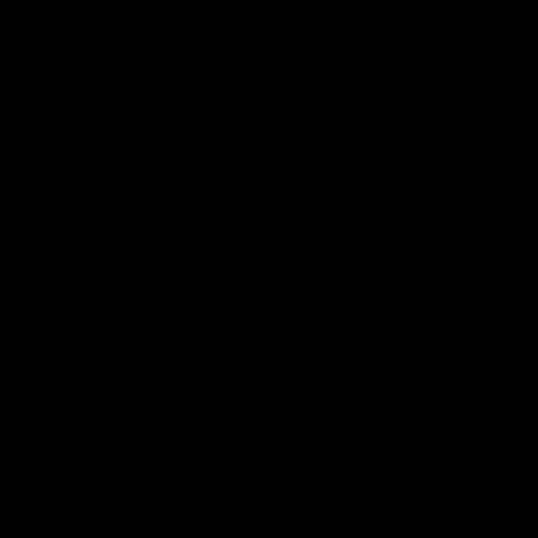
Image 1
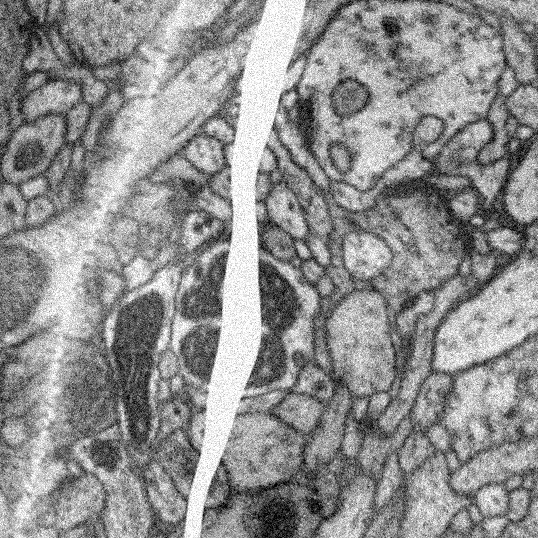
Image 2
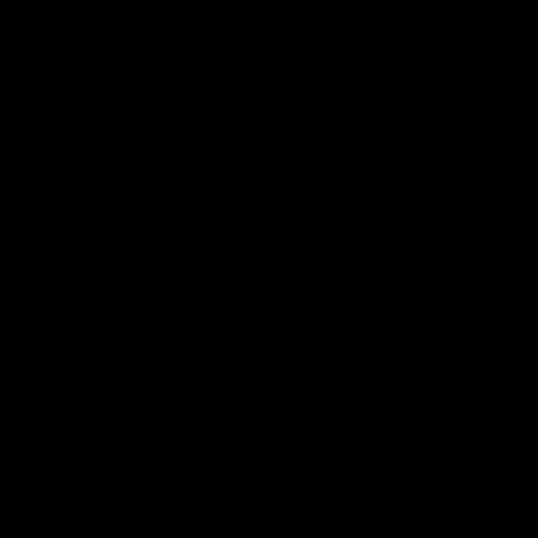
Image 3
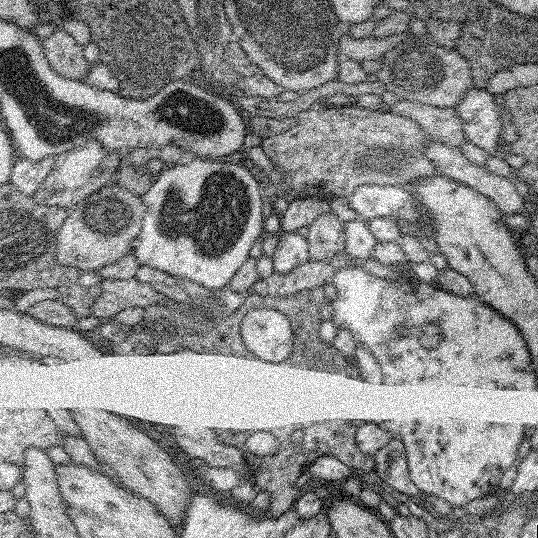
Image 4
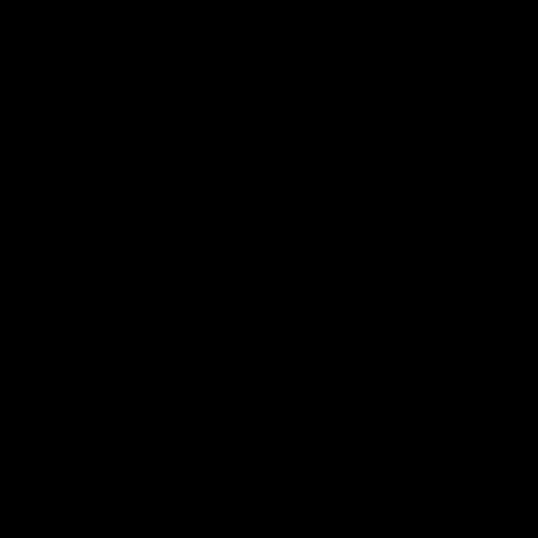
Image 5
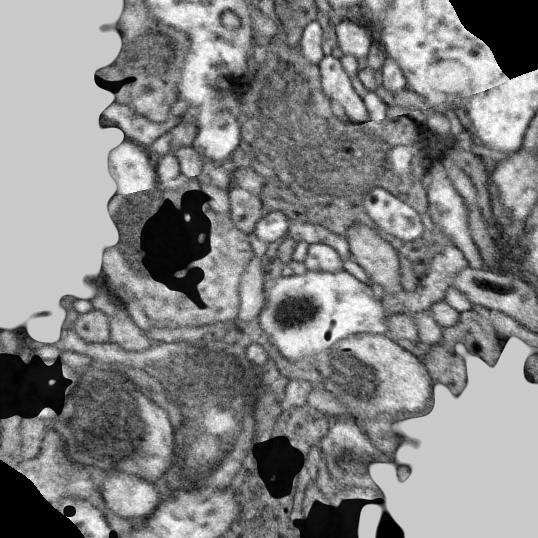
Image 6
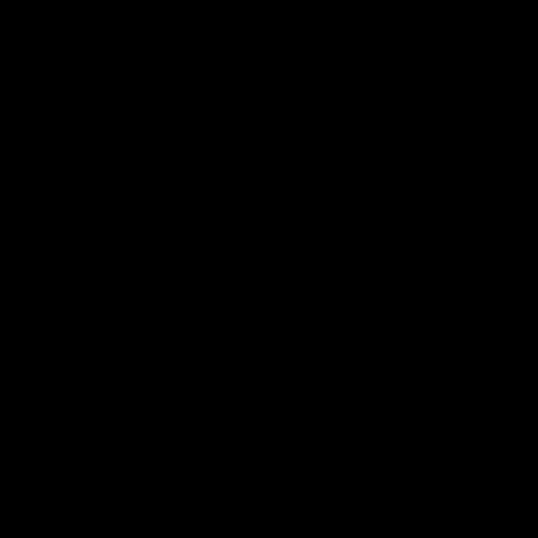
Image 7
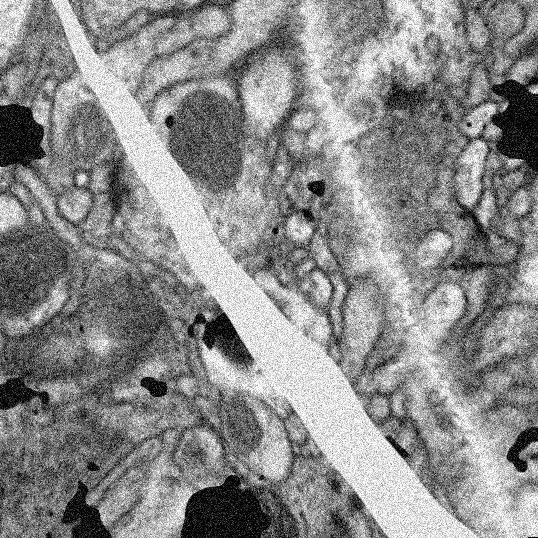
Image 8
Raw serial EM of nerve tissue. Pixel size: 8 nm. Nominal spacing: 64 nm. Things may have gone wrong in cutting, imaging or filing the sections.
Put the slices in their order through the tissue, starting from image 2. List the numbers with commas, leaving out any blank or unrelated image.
2, 4, 8, 6

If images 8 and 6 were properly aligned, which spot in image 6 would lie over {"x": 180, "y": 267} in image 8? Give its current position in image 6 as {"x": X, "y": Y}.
{"x": 212, "y": 312}

